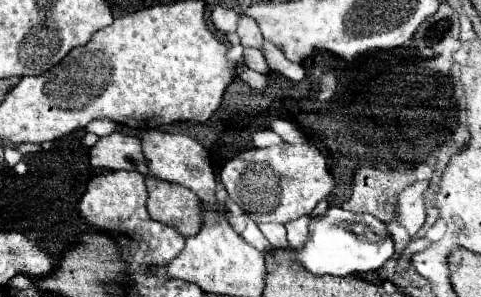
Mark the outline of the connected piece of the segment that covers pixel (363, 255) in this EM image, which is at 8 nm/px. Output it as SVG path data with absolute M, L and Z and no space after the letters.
M328 207L324 215L312 217L308 241L302 247L286 245L282 251L288 251L294 261L298 261L312 275L354 275L380 269L394 253L392 239L386 225L372 215L358 215L344 211L342 207Z

